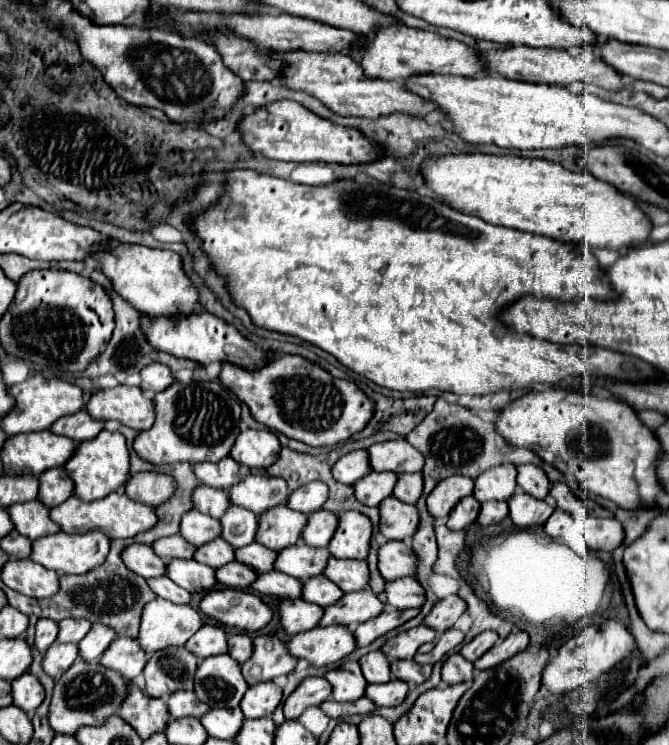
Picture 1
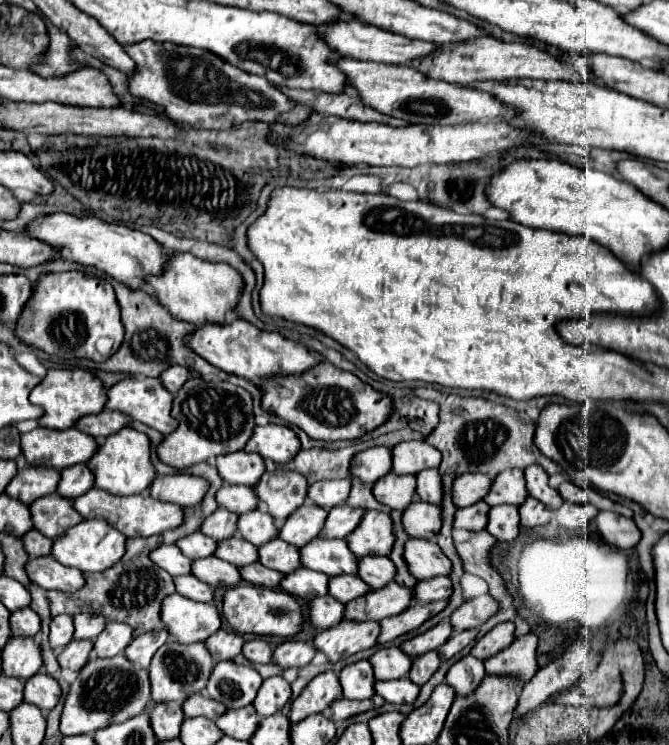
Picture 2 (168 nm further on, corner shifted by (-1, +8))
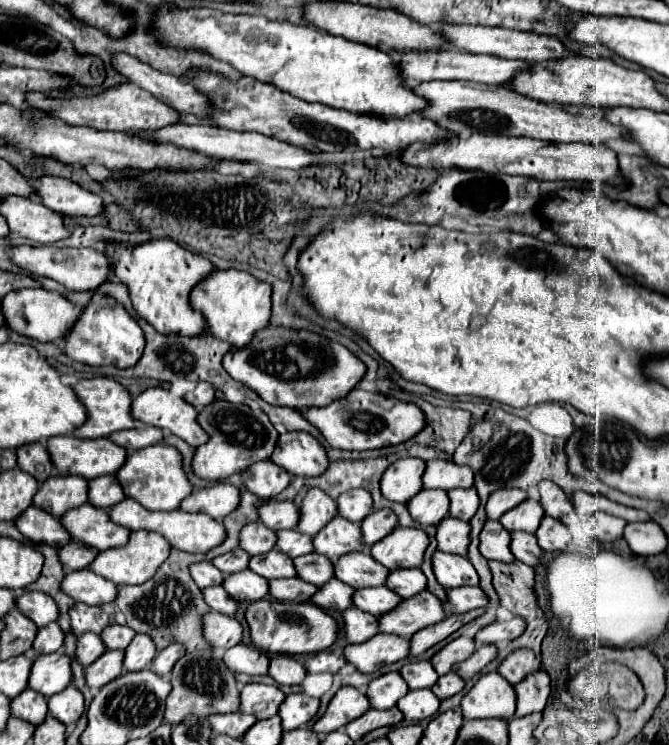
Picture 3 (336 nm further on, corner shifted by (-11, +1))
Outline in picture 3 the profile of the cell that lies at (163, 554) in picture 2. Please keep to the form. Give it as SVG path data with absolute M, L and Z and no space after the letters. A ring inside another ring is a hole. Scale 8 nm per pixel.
M201 561L201 563L195 563L191 565L191 575L193 575L193 581L205 589L205 587L211 587L211 585L221 585L223 583L223 573L219 569L215 569L211 563L207 561Z

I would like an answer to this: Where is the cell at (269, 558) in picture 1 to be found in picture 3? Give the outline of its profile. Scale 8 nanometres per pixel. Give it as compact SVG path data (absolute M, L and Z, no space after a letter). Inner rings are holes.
M309 553L303 557L295 557L297 573L303 581L313 585L325 585L331 577L335 577L333 561L329 557L323 557L319 553Z

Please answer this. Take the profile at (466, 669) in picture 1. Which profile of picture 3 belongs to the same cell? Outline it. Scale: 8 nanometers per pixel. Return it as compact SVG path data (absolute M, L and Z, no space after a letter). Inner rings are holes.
M499 673L483 675L461 703L465 719L499 717L511 721L515 715L515 689Z

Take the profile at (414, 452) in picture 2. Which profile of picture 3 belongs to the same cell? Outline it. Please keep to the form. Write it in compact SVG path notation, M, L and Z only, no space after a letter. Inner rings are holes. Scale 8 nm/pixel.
M429 461L423 473L423 485L427 489L451 491L457 487L473 487L475 475L469 467L457 465L453 461Z

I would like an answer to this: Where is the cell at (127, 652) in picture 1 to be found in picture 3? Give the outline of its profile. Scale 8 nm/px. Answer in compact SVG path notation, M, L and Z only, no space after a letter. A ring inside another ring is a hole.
M179 643L169 645L167 649L157 653L157 657L153 661L153 671L161 677L167 677L171 673L171 669L175 667L175 661L179 661L181 655L183 655L183 645L179 645Z

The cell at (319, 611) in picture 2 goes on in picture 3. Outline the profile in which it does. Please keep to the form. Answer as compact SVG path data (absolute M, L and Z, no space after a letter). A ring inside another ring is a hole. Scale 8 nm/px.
M349 607L347 611L343 611L343 619L349 643L361 643L379 633L379 619L357 607Z

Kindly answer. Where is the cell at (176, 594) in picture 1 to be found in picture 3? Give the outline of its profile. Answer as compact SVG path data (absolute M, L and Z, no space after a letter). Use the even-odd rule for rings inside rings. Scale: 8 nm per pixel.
M221 585L203 589L203 597L205 597L205 603L211 609L215 609L215 611L219 611L223 615L235 615L235 611L239 609L239 603Z

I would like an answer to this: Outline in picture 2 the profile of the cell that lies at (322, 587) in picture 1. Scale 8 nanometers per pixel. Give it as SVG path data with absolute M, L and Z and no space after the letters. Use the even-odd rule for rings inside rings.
M341 574L337 578L329 578L329 596L337 598L339 602L349 602L353 598L359 598L367 594L371 588L353 574Z

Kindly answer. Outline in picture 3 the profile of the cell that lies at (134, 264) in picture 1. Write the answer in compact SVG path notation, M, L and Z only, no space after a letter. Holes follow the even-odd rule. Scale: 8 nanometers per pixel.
M237 269L215 271L191 291L191 305L205 315L209 333L213 337L241 349L247 347L247 343L251 343L251 339L259 329L269 327L271 285L255 279L247 271L237 271Z

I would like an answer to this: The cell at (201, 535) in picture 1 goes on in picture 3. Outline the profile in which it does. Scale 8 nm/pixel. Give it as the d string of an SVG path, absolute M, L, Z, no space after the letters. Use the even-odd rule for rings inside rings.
M249 523L241 529L241 549L249 555L263 555L275 547L275 531L267 529L263 523Z

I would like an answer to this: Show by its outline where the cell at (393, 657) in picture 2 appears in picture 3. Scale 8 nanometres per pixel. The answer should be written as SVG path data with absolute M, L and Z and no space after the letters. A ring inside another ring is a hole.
M413 661L401 667L401 677L407 681L409 689L431 689L439 675L429 661Z

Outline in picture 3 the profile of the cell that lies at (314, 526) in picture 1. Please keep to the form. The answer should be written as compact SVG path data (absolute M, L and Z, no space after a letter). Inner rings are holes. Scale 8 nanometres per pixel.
M381 509L381 511L375 511L369 517L365 517L361 527L363 527L363 541L367 545L375 545L377 541L381 541L389 533L393 533L395 527L399 527L399 521L391 509Z

